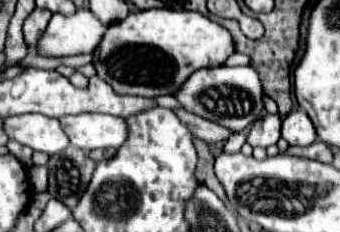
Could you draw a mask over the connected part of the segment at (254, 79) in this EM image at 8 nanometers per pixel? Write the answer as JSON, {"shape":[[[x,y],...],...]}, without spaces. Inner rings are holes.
{"shape":[[[219,66],[219,68],[201,68],[199,72],[193,72],[191,80],[183,84],[183,92],[175,92],[175,98],[183,110],[207,118],[211,122],[217,122],[233,132],[241,132],[257,118],[261,118],[263,114],[261,94],[263,88],[259,76],[251,66],[235,66],[235,68]]]}

